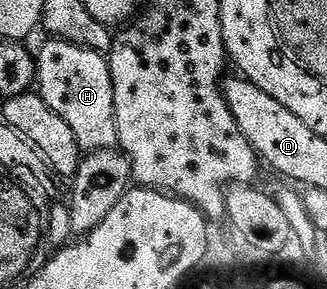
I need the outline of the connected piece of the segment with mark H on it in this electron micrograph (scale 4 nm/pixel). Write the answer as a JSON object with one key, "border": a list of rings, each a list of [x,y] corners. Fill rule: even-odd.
{"border":[[[50,38],[36,52],[39,94],[75,133],[82,152],[107,151],[117,147],[115,93],[109,60],[100,51],[92,51],[62,39]]]}

